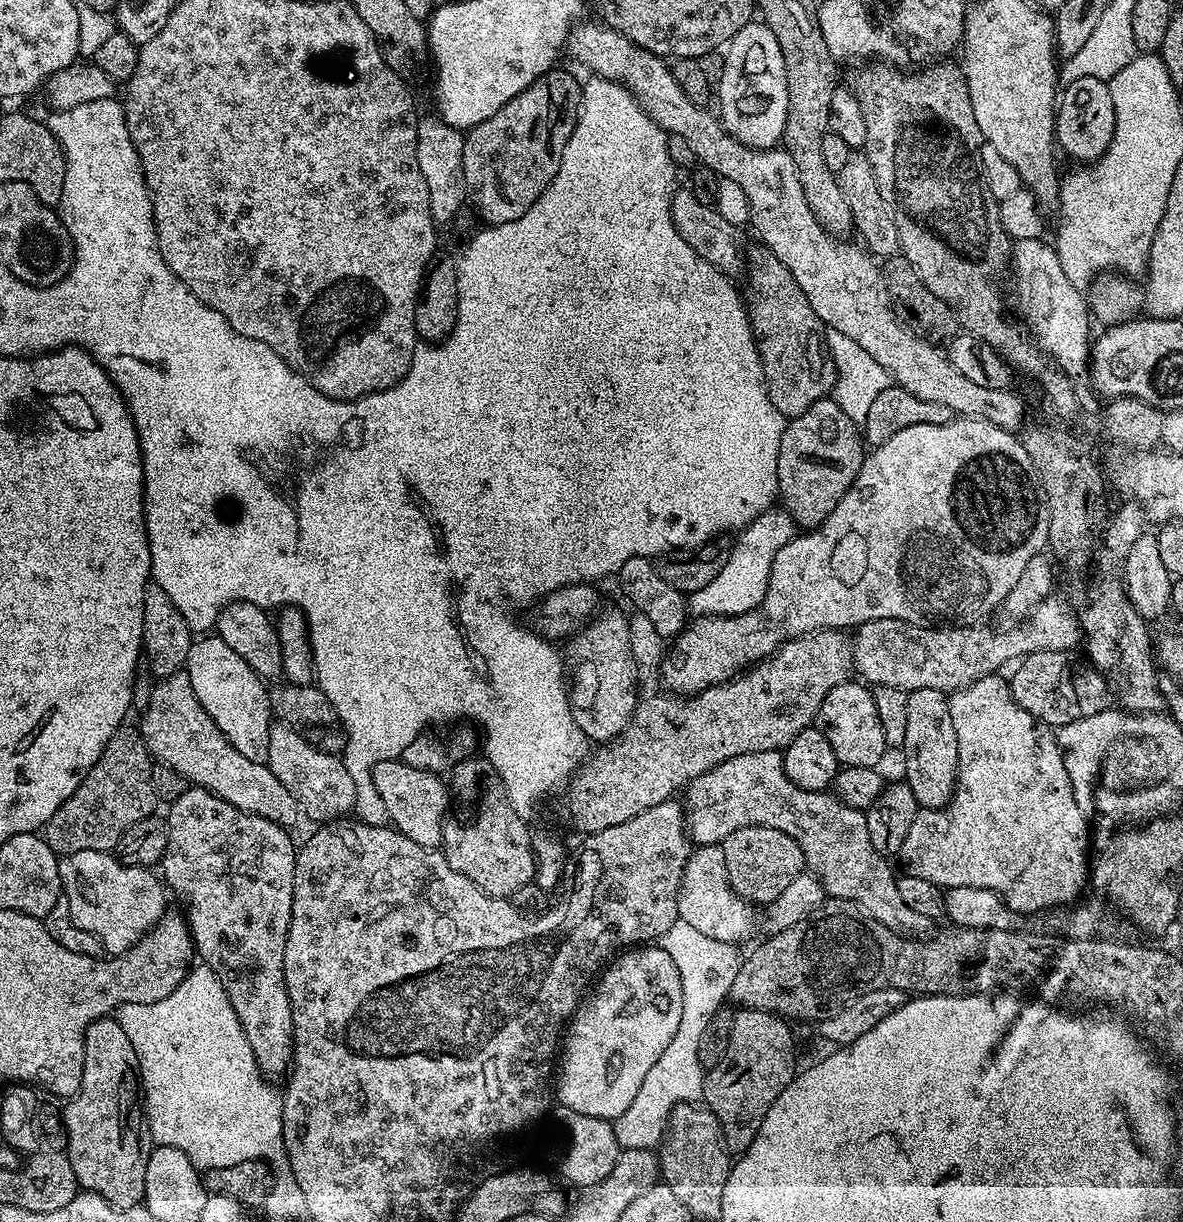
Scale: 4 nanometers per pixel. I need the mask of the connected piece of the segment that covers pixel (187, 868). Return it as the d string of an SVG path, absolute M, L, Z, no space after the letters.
M195 786L185 787L185 792L173 802L168 808L166 823L168 826L168 845L164 851L162 861L162 880L169 889L172 888L180 895L180 900L184 903L183 915L188 922L188 930L192 934L192 943L197 957L202 959L203 967L214 970L218 982L226 990L230 998L230 1006L234 1014L238 1014L238 1022L242 1022L242 1030L246 1030L246 1040L250 1042L250 1048L254 1050L254 1058L260 1067L260 1073L265 1078L272 1076L283 1077L292 1067L292 1039L294 1038L294 1022L292 1021L292 1007L290 998L286 990L286 978L284 977L284 951L286 950L286 934L290 930L290 914L292 913L292 903L294 902L294 866L296 865L297 845L292 844L288 837L289 829L282 824L275 824L266 818L256 815L255 812L243 812L230 802L218 798L213 792L207 792L204 788Z

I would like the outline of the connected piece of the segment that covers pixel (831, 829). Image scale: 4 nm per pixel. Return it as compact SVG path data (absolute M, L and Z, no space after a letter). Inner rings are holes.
M779 751L774 752L747 752L746 754L738 754L734 758L730 758L726 762L722 762L718 766L714 766L706 774L702 774L698 778L694 778L683 789L682 803L684 806L684 826L688 830L691 843L699 846L701 844L718 844L723 845L724 840L730 834L734 834L734 830L742 830L746 826L766 826L774 830L782 830L782 834L790 834L790 838L794 838L794 842L798 842L798 846L802 848L804 855L804 863L807 871L820 879L820 885L825 890L825 893L831 899L845 900L856 905L869 920L878 922L882 926L886 926L891 932L898 932L901 936L909 938L920 938L925 935L924 932L930 924L930 918L924 914L917 914L914 910L910 910L910 906L906 906L906 902L902 902L902 897L898 894L898 886L896 885L898 876L897 873L892 873L892 868L888 865L889 857L883 852L874 850L874 846L870 842L870 830L868 829L867 815L859 808L851 808L840 801L839 796L831 791L815 792L814 790L802 790L802 786L794 786L794 782L790 782L790 778L786 778L786 770L784 769L784 758Z

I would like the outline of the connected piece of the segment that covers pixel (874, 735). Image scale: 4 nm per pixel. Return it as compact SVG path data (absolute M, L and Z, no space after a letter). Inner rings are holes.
M863 682L834 686L834 690L830 690L826 698L822 698L818 727L826 734L826 742L834 746L834 754L841 765L850 768L876 768L884 752L886 753L882 722L878 719L878 709L874 706L872 688Z

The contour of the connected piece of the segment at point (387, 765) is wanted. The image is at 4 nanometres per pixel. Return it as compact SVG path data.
M383 760L370 769L379 807L385 808L396 831L420 846L437 849L443 843L444 818L450 808L450 788L435 772L414 769L399 760Z

